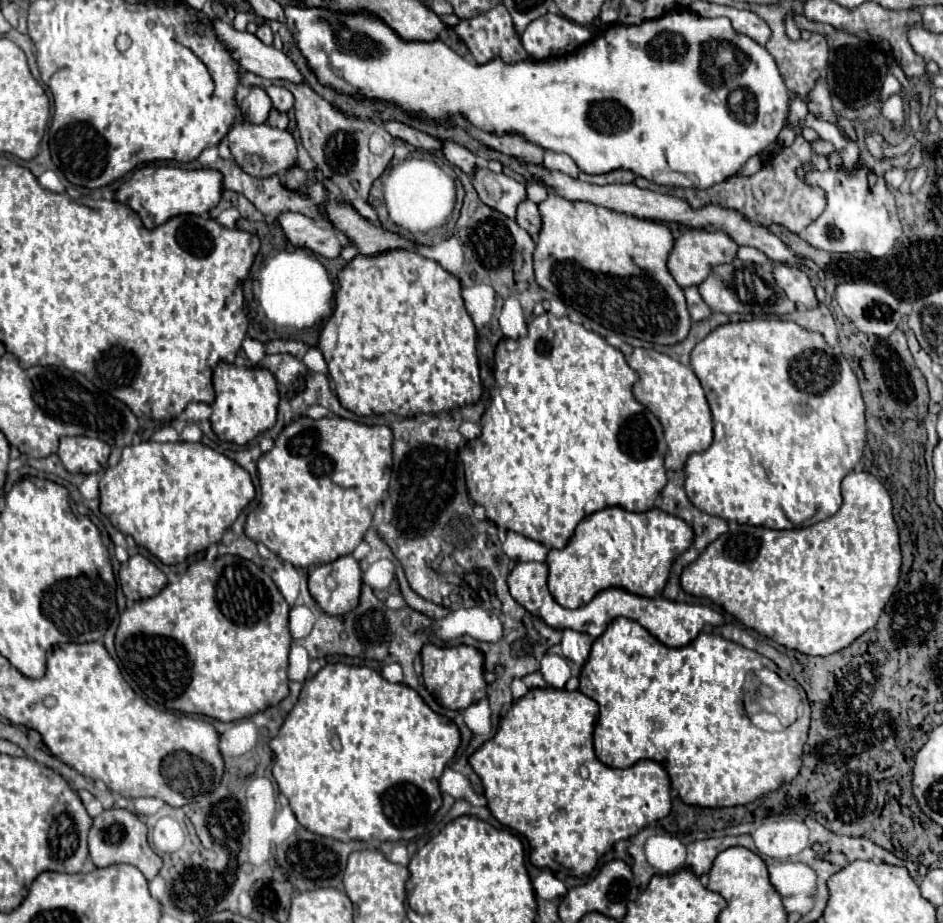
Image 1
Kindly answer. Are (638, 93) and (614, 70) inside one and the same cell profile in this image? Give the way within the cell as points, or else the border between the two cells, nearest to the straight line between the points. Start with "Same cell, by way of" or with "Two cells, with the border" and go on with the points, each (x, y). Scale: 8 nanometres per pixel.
Same cell, by way of (630, 77)

